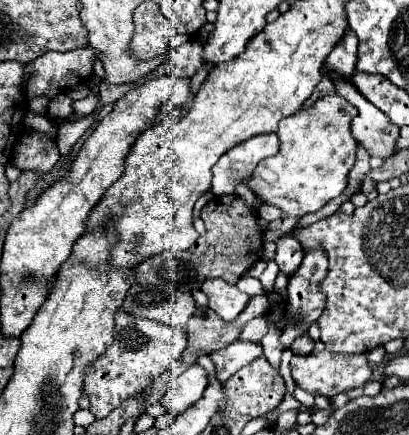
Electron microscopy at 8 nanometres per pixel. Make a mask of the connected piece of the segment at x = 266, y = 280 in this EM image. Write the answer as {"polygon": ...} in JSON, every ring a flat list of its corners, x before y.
{"polygon":[[269,261,269,263,267,263,267,269,265,269,265,271,261,273,261,277,259,277,265,293,269,293,269,295,273,293,273,283,275,283,277,273,279,273,279,267,277,267,273,261]]}

